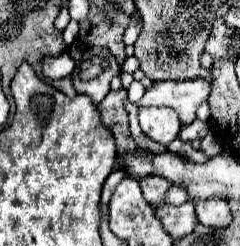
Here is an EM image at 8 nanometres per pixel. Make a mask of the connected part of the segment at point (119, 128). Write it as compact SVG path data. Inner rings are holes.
M117 90L117 92L109 92L105 96L105 100L101 104L97 104L99 114L101 114L101 122L105 124L107 130L111 130L111 134L115 136L117 142L117 152L125 154L125 152L133 152L137 150L135 140L129 134L129 122L127 122L127 110L123 106L127 96L127 90Z

